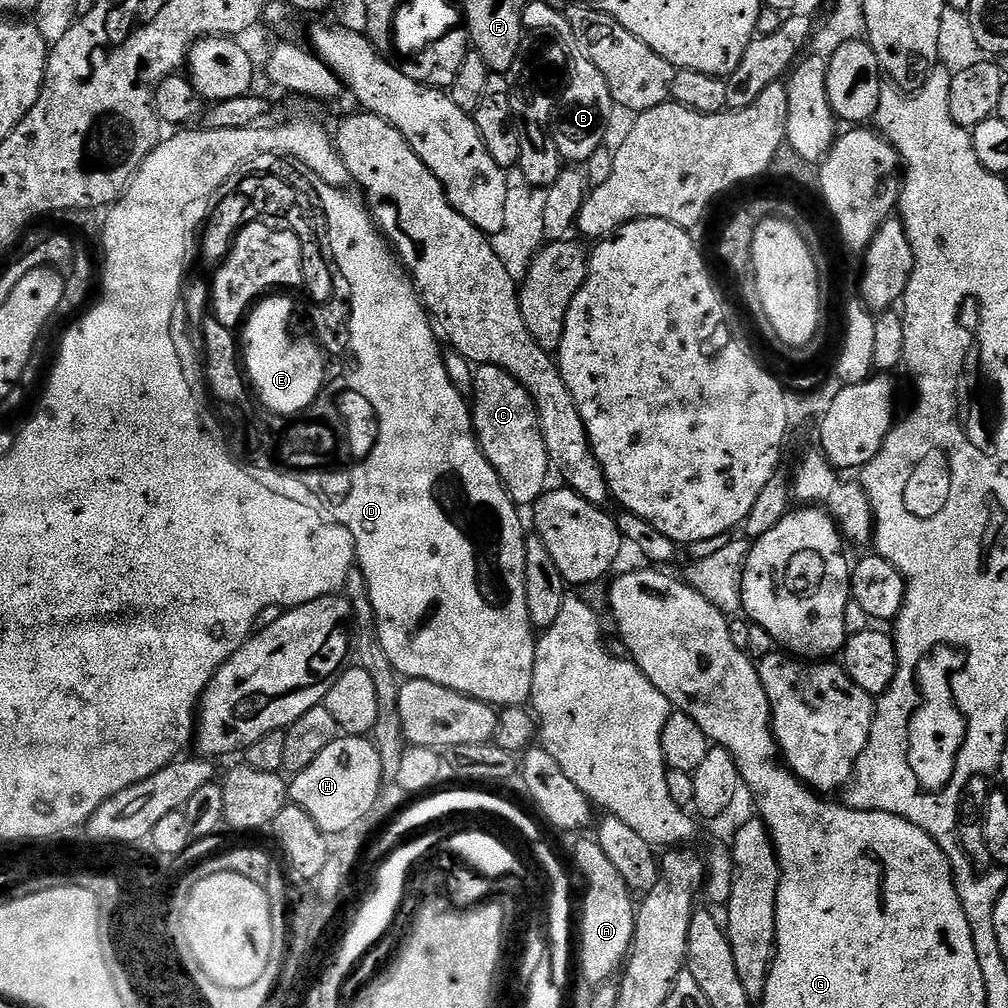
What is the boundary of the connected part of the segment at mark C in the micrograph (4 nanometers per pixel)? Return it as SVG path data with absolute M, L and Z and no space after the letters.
M481 364L474 372L470 411L476 441L490 466L494 466L502 478L510 498L518 506L535 505L549 487L550 465L546 442L536 417L536 406L528 391L506 370L493 364Z

